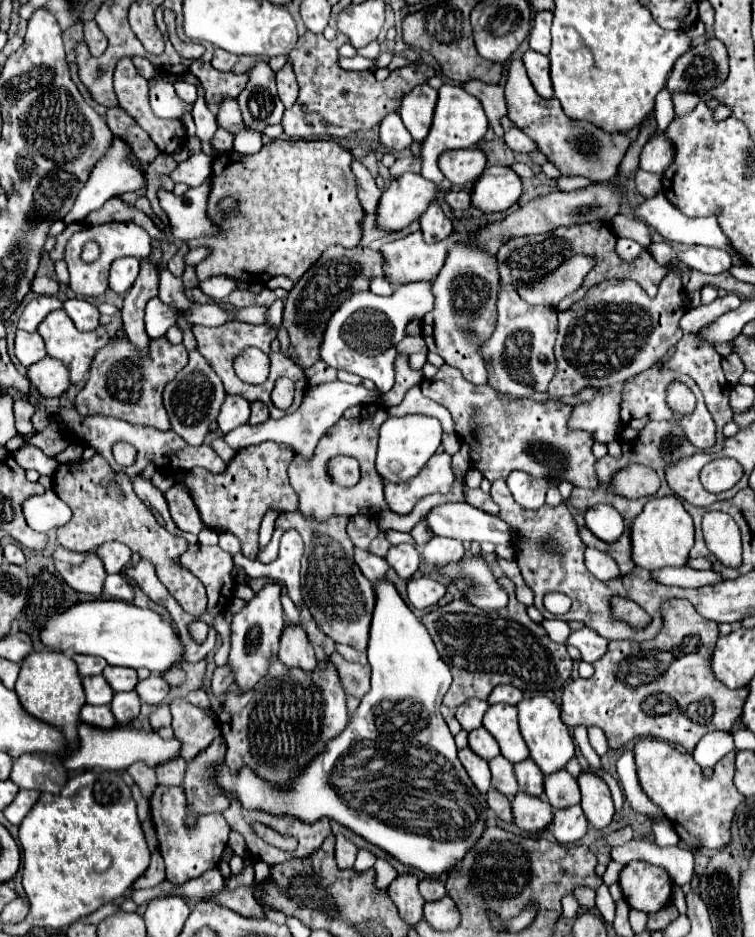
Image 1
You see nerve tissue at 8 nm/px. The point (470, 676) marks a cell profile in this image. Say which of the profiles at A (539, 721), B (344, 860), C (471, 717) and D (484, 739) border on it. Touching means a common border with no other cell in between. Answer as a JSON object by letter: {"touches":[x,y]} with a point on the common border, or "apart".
{"A":{"touches":[537,694]},"B":"apart","C":{"touches":[470,698]},"D":"apart"}

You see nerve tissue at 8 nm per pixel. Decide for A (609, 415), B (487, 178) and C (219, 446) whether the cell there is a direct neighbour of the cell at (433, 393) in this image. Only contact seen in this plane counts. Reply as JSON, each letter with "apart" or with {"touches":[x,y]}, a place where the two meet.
{"A":{"touches":[579,429]},"B":"apart","C":"apart"}

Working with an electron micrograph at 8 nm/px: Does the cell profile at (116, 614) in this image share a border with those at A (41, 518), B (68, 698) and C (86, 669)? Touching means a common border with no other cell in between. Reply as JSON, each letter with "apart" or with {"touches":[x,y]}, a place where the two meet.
{"A":"apart","B":{"touches":[57,651]},"C":{"touches":[91,655]}}

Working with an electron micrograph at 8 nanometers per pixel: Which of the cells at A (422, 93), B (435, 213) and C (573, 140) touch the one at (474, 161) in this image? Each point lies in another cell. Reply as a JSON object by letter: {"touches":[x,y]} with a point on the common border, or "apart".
{"A":"apart","B":"apart","C":"apart"}

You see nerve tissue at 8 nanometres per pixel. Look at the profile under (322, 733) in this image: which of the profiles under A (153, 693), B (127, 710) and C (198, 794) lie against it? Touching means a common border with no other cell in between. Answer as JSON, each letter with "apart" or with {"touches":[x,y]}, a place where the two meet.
{"A":"apart","B":"apart","C":{"touches":[226,747]}}

